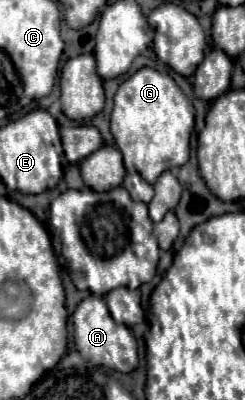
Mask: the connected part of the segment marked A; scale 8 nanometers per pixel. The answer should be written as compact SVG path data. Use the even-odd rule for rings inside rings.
M90 295L84 301L80 301L72 315L72 323L74 323L74 345L86 361L90 361L92 365L120 371L120 373L130 373L136 369L138 365L136 339L126 325L118 325L110 317L108 307L102 297Z

